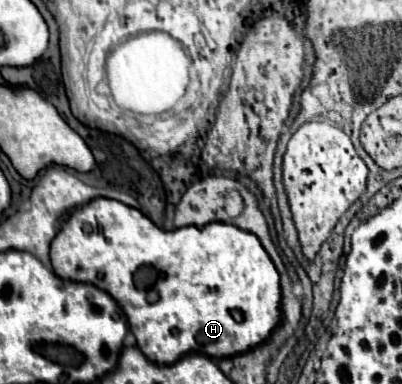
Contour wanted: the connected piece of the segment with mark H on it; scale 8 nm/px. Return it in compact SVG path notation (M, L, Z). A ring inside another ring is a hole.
M98 197L98 199L92 199L90 203L86 203L84 207L78 207L74 211L70 211L68 219L64 221L62 229L56 233L56 237L52 239L50 243L50 261L52 261L52 269L54 273L60 277L60 279L70 279L70 281L82 281L82 283L92 283L96 287L100 287L102 291L108 291L116 303L122 307L124 315L126 315L126 321L128 321L128 327L130 331L134 333L136 341L138 341L138 347L140 351L154 363L160 363L160 365L168 365L168 363L174 363L178 357L182 357L184 353L190 353L190 351L196 351L196 353L202 353L202 355L208 355L212 359L220 359L224 355L236 355L236 351L248 351L248 347L256 347L260 345L264 339L268 339L268 335L274 331L274 327L280 323L282 319L282 313L280 313L280 277L278 277L278 271L274 267L274 263L268 259L268 253L262 249L260 241L256 239L256 235L252 233L246 233L246 231L240 231L238 227L232 227L228 223L208 223L204 227L180 227L180 229L172 229L172 231L164 231L160 227L156 227L142 211L130 207L130 205L124 205L120 201L114 201L114 199L104 199L104 197ZM148 291L156 291L158 293L158 299L156 303L148 303L146 301L146 293ZM232 311L240 311L242 313L242 319L238 321L234 317Z

